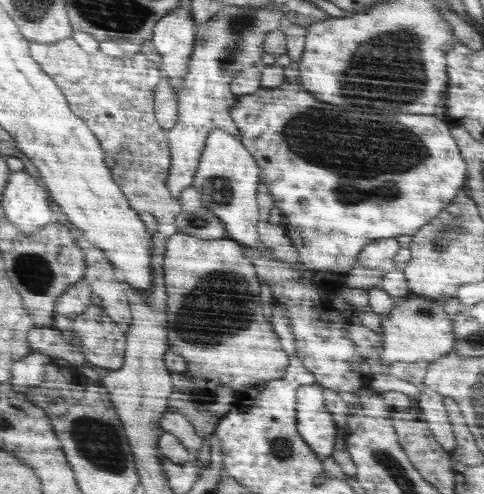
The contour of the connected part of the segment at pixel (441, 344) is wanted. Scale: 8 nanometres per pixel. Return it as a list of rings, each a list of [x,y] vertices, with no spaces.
[[[411,295],[398,301],[385,319],[380,322],[382,339],[384,339],[383,352],[379,356],[382,364],[380,375],[390,375],[388,366],[394,362],[416,362],[426,360],[435,363],[444,356],[452,355],[458,339],[454,333],[454,323],[448,314],[444,314],[438,299]]]

